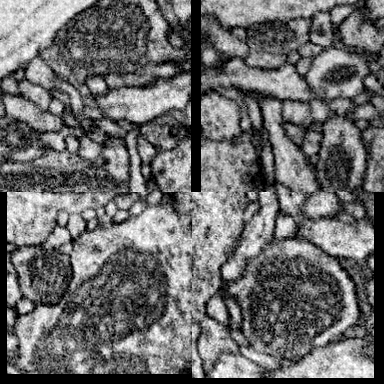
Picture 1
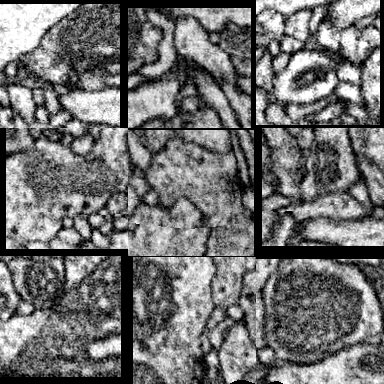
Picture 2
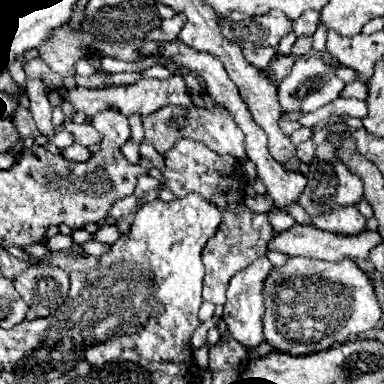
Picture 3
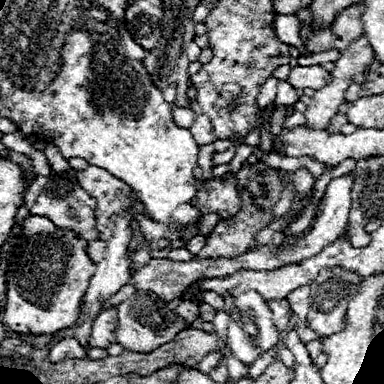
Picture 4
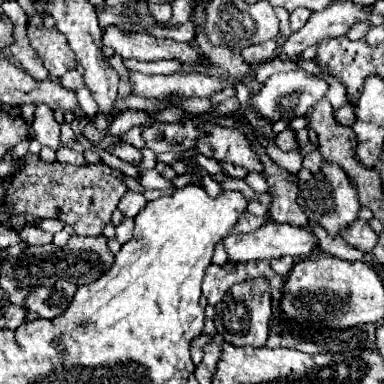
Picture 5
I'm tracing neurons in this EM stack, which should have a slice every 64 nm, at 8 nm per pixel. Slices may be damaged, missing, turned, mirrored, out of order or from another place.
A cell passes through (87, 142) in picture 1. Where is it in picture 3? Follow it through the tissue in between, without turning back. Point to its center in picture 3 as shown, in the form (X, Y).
(76, 153)

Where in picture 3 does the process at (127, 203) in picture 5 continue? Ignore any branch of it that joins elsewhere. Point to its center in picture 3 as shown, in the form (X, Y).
(126, 206)

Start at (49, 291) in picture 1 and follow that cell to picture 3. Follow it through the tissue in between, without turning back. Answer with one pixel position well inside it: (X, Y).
(44, 287)

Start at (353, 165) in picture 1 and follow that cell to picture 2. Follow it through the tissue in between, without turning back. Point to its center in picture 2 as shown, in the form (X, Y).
(331, 166)

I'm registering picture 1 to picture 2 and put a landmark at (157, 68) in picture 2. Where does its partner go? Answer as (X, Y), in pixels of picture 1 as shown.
(168, 60)

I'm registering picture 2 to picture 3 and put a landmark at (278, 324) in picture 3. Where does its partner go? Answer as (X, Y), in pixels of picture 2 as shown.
(285, 327)

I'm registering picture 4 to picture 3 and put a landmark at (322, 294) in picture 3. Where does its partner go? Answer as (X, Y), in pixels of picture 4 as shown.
(52, 279)

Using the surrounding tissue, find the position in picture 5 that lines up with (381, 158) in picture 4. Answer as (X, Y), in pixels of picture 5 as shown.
(95, 26)

